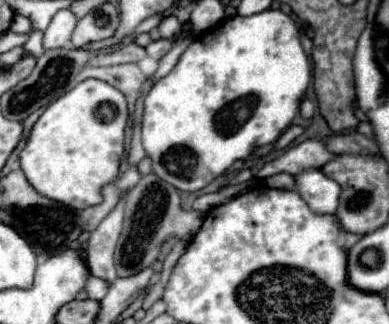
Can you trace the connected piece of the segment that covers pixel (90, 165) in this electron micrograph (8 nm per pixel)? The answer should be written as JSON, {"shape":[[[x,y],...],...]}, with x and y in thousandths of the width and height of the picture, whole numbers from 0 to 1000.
{"shape":[[[216,247],[144,315],[134,315],[113,352],[98,364],[87,395],[77,401],[72,444],[51,469],[51,512],[72,549],[72,562],[129,617],[159,623],[165,636],[211,648],[226,636],[247,636],[262,623],[262,580],[272,568],[298,562],[308,531],[308,500],[319,481],[319,407],[329,383],[329,321],[319,290],[303,272],[288,272],[262,247]]]}

